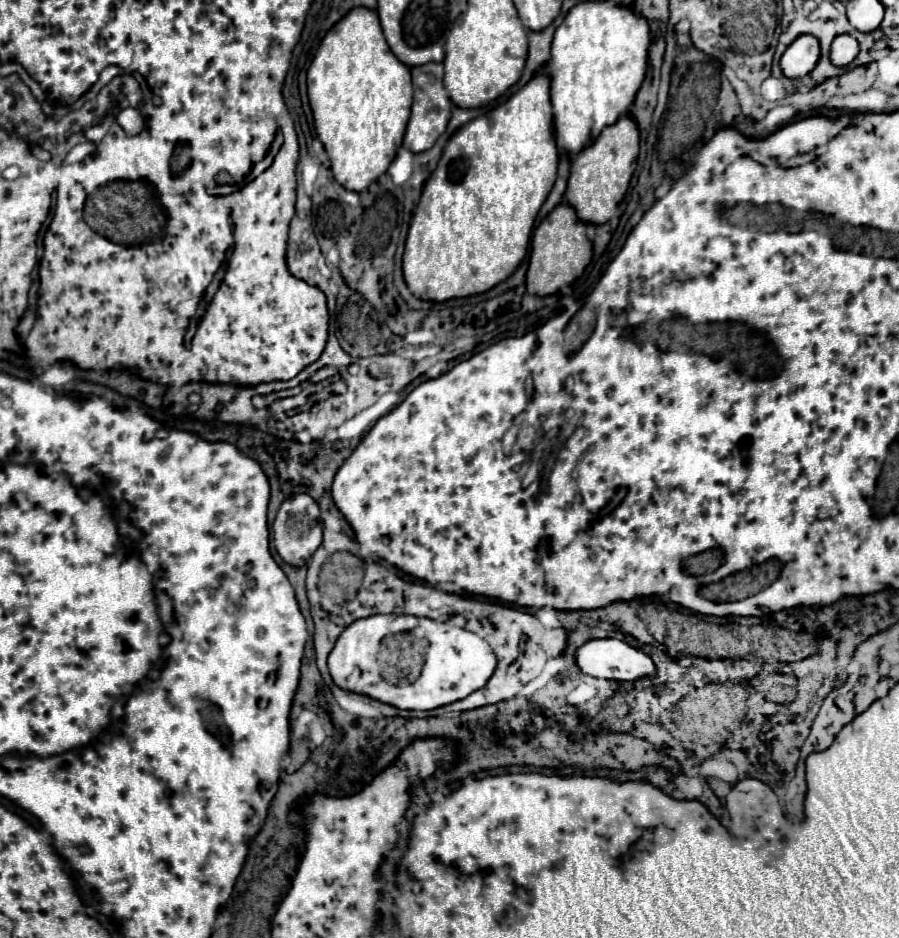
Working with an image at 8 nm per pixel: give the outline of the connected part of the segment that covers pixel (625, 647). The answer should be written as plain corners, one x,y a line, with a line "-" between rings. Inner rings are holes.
617,638
589,640
577,650
577,664
589,676
617,682
657,676
657,666
645,652

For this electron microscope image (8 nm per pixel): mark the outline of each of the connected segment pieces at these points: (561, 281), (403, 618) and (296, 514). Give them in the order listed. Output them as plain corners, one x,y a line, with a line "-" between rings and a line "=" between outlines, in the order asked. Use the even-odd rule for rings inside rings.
557,204
535,228
531,238
531,258
527,268
527,292
537,296
555,294
559,288
569,286
579,278
591,260
591,242
587,238
585,222
579,220
577,212
569,204
=
375,614
375,616
367,616
367,618
361,618
361,620
355,620
353,624
349,624
349,628
345,628
345,632
339,636
333,652
329,654
329,672
331,672
333,682
339,688
371,696
379,702
385,702
385,704
391,704
391,706
397,706
403,710
433,710
433,708
451,704
455,700
461,700
461,698
469,696
471,692
483,688
497,668
497,658
495,658
491,646
487,644
487,640
477,636
475,632
457,628
449,622
433,622
433,620
427,620
429,624
425,628
425,638
419,638
417,632
421,632
420,618
425,617
413,616
413,614
-
417,638
419,638
419,642
423,642
423,646
427,646
425,642
429,640
429,650
427,648
421,650
421,646
419,646
419,650
417,648
413,650
411,640
417,642
=
293,494
281,504
273,522
273,546
287,564
303,566
309,560
309,556
321,546
323,524
319,514
319,506
309,494

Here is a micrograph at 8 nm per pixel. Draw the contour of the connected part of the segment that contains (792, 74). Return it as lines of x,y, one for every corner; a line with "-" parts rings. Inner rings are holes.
801,34
795,42
785,50
781,58
781,68
787,78
803,78
807,76
817,60
819,60
819,40
813,34

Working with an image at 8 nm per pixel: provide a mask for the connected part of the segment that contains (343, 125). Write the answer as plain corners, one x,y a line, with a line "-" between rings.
353,8
325,34
307,70
307,96
335,180
347,190
365,190
395,158
413,100
409,68
389,50
375,10

